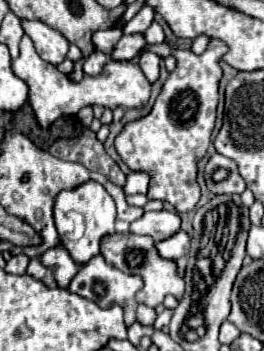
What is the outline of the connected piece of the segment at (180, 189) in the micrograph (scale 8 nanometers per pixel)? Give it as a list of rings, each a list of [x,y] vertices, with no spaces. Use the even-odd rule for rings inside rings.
[[[211,40],[207,50],[203,54],[193,54],[191,50],[179,50],[173,48],[175,52],[171,56],[177,58],[175,70],[169,74],[161,94],[155,100],[155,106],[149,116],[129,122],[123,132],[115,138],[115,148],[123,162],[135,170],[135,172],[147,172],[151,176],[149,184],[149,200],[163,200],[169,202],[177,208],[177,212],[189,212],[197,202],[199,202],[199,184],[197,184],[197,164],[205,156],[209,144],[211,144],[211,132],[215,126],[215,108],[217,108],[217,88],[219,80],[223,76],[221,70],[221,58],[227,52],[227,44],[223,40]]]

